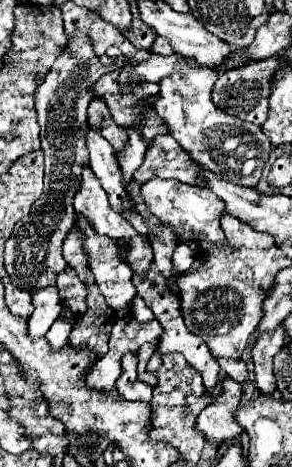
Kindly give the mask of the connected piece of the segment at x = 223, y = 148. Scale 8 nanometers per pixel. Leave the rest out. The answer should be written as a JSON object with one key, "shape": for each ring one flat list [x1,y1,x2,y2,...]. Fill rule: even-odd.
{"shape":[[180,61,176,69,160,81,160,97,156,99,154,107,158,115,170,125,170,135,176,137,180,147,188,151,192,159,204,165,204,169,212,171,220,179,232,181,234,185,256,187,262,177,264,163,268,161,270,141,262,133,260,125,240,121,212,103,210,95,218,75,220,73,216,69],[246,161,250,161,250,171,242,171]]}

